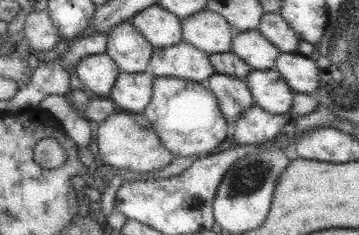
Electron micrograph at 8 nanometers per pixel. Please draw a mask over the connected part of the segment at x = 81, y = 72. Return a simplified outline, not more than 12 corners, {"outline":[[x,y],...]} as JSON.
{"outline":[[107,53],[80,58],[74,74],[106,98],[120,72]]}

